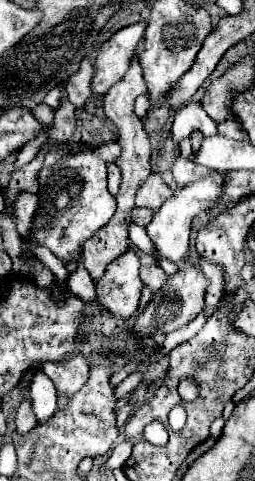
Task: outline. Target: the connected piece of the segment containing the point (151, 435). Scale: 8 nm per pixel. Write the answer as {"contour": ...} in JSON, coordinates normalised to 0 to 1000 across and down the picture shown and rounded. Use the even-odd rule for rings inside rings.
{"contour":[[[616,871],[600,879],[584,879],[569,892],[561,892],[561,913],[600,921],[600,925],[647,925],[655,913],[663,913],[663,900],[647,892],[647,884]]]}

